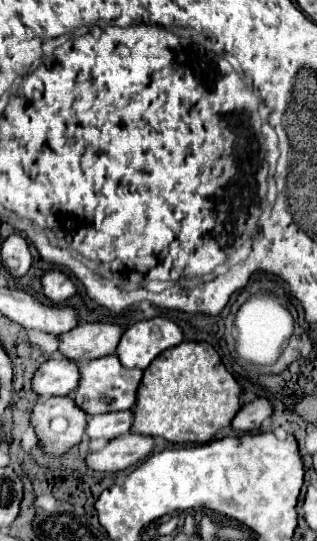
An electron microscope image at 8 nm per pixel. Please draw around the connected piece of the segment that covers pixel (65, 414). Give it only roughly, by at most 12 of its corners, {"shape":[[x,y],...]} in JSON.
{"shape":[[68,396],[38,400],[30,426],[48,458],[82,442],[88,416]]}

